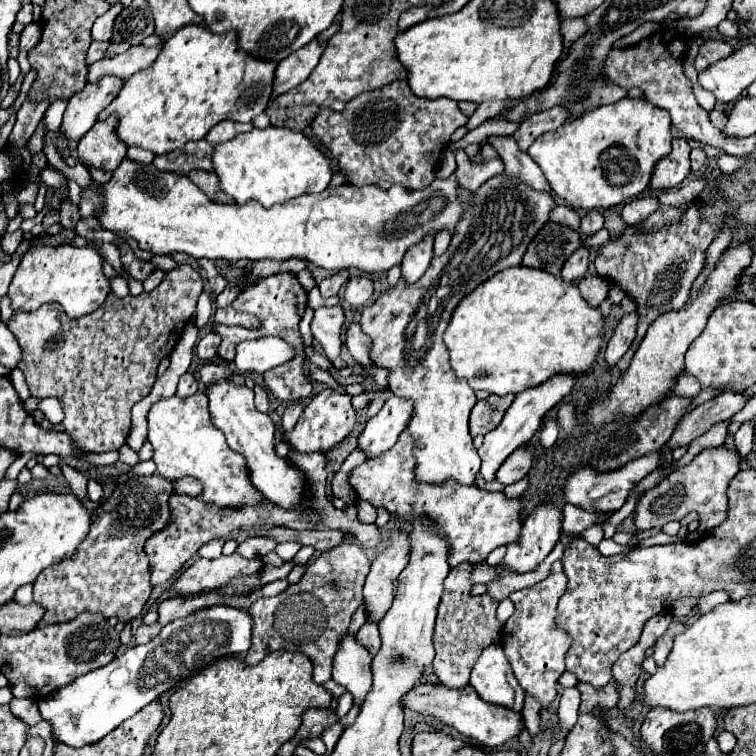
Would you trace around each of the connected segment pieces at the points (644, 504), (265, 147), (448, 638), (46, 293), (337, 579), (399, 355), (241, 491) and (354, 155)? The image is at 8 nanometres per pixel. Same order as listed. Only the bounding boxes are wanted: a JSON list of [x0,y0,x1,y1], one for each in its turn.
[[634,448,740,534],[212,126,332,208],[432,562,502,690],[10,246,110,318],[246,542,370,684],[362,174,556,486],[148,392,266,510],[310,80,468,190]]

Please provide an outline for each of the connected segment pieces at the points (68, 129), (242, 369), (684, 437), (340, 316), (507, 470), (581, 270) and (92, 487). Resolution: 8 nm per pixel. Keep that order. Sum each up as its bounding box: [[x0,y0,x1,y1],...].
[[60,76,124,140],[234,338,294,374],[666,392,749,452],[312,306,346,362],[496,444,536,484],[562,248,588,282],[88,480,104,502]]

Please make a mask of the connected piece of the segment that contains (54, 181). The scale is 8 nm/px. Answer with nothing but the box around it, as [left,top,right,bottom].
[40,167,68,193]

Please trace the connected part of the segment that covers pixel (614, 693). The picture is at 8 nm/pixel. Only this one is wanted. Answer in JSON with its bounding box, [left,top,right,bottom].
[578,680,620,712]

